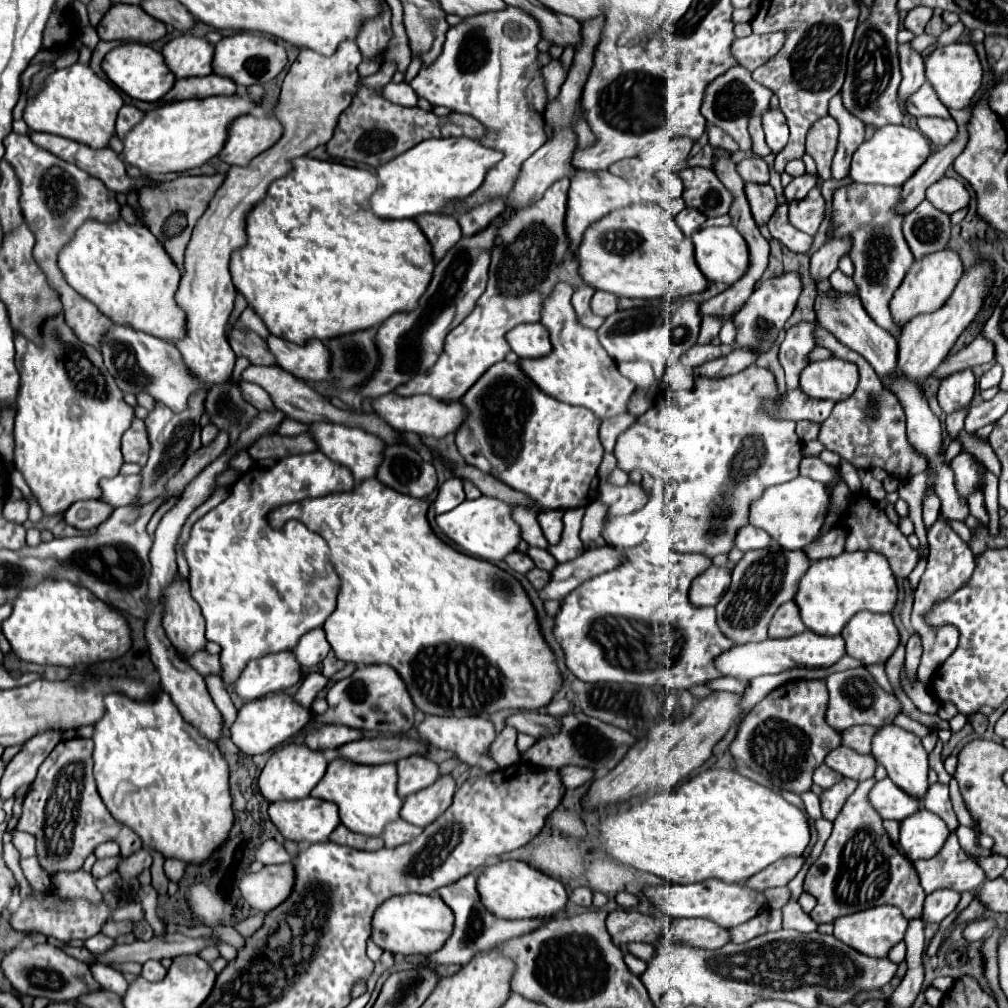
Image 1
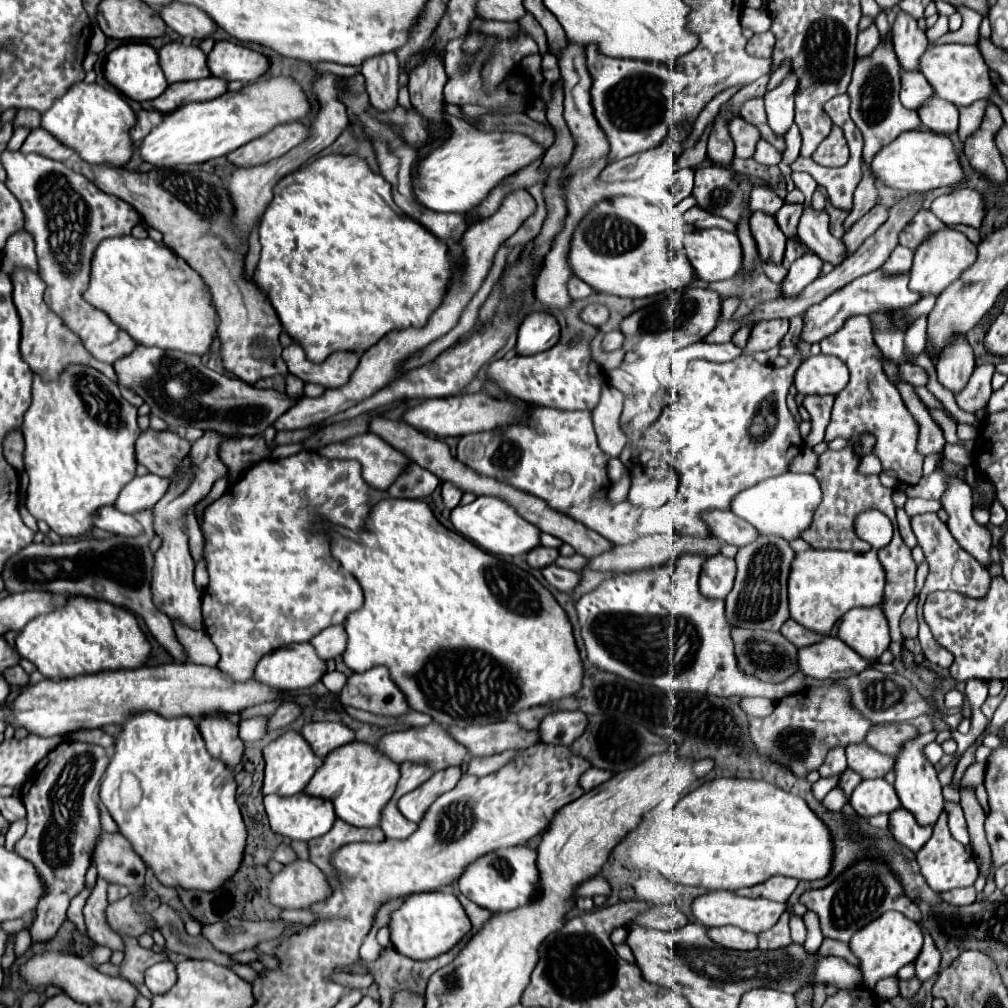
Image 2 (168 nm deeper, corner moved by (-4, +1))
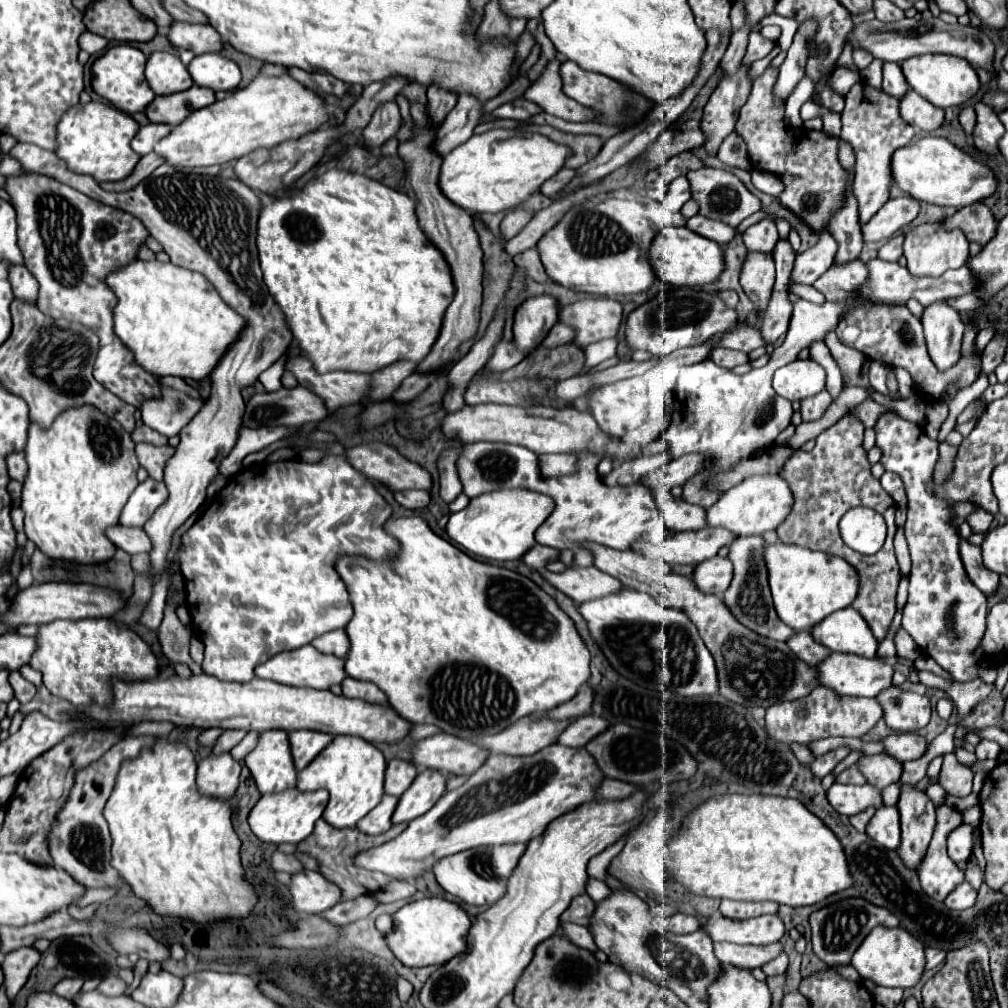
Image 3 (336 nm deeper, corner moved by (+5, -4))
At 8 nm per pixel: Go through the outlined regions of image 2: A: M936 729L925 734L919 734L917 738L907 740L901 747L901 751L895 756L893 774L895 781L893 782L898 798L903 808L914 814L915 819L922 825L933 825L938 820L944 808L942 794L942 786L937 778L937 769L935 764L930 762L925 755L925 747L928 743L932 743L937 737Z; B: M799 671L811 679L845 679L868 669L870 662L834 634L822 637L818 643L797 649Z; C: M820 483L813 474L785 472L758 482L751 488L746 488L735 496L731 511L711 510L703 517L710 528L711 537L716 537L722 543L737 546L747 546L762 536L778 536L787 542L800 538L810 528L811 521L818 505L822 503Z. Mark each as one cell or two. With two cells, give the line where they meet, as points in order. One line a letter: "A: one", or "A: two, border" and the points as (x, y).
A: one
B: one
C: two, border (731, 511), (745, 519), (760, 534)

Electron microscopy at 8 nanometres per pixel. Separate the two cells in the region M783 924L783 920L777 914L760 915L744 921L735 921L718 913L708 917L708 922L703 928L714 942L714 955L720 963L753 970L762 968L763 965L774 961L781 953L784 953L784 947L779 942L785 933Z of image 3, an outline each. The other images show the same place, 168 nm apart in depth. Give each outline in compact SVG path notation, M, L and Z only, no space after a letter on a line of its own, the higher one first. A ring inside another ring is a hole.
M718 913L708 917L708 922L703 928L713 942L764 946L779 942L785 933L783 924L777 914L735 921Z
M714 942L714 952L715 958L722 964L753 970L774 961L784 953L784 947L780 942L764 946Z

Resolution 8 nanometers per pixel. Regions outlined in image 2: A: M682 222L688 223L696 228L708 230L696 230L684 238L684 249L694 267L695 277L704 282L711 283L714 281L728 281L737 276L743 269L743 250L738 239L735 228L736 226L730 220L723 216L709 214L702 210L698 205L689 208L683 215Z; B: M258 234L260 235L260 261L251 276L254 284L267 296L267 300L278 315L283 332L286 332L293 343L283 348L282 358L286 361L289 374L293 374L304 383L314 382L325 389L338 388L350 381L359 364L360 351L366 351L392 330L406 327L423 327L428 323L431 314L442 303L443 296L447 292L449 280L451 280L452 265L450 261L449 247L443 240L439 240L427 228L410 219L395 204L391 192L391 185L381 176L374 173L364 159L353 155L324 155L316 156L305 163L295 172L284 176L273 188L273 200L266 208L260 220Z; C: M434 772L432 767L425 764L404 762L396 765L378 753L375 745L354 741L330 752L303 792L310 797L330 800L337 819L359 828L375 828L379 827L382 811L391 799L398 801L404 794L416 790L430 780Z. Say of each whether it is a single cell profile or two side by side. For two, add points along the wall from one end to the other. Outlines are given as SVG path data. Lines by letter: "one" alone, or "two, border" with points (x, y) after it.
A: two, border (708, 228), (721, 227), (734, 231)
B: two, border (293, 342), (295, 341), (305, 355), (315, 362), (321, 361), (332, 351), (360, 350)
C: two, border (399, 765), (399, 777), (392, 794), (393, 798)

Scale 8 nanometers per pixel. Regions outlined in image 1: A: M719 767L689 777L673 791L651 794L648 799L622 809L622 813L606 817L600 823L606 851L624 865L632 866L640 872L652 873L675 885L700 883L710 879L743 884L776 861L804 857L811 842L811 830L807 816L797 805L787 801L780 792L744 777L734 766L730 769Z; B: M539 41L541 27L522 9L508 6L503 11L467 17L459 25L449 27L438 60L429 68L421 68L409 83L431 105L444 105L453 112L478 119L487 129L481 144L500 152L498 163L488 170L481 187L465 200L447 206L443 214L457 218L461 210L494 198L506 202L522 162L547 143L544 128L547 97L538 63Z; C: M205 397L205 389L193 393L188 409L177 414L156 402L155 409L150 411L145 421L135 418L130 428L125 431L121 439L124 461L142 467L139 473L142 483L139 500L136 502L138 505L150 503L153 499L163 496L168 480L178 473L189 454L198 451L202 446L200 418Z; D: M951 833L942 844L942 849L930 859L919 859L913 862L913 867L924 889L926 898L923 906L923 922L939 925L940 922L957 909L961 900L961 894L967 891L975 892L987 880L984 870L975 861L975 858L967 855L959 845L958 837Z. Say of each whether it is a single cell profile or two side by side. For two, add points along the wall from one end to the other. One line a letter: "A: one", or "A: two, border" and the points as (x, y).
A: one
B: one
C: two, border (145, 421), (150, 448), (144, 467)
D: two, border (961, 893), (953, 888), (941, 888), (927, 894)

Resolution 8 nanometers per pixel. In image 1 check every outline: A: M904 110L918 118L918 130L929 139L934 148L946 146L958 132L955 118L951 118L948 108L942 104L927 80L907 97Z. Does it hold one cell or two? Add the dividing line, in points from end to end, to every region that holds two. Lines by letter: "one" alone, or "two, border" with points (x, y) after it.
A: two, border (918, 118), (920, 116), (950, 118)

